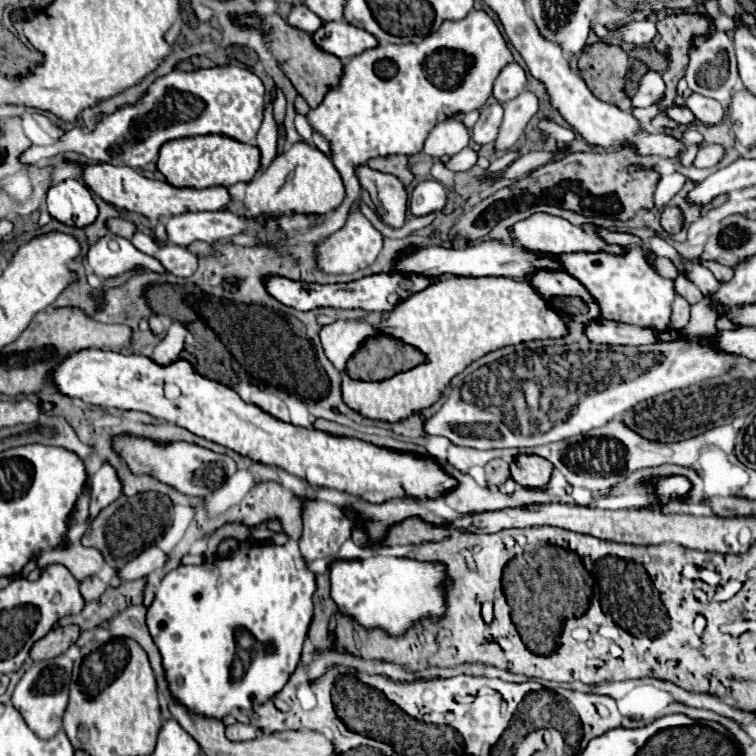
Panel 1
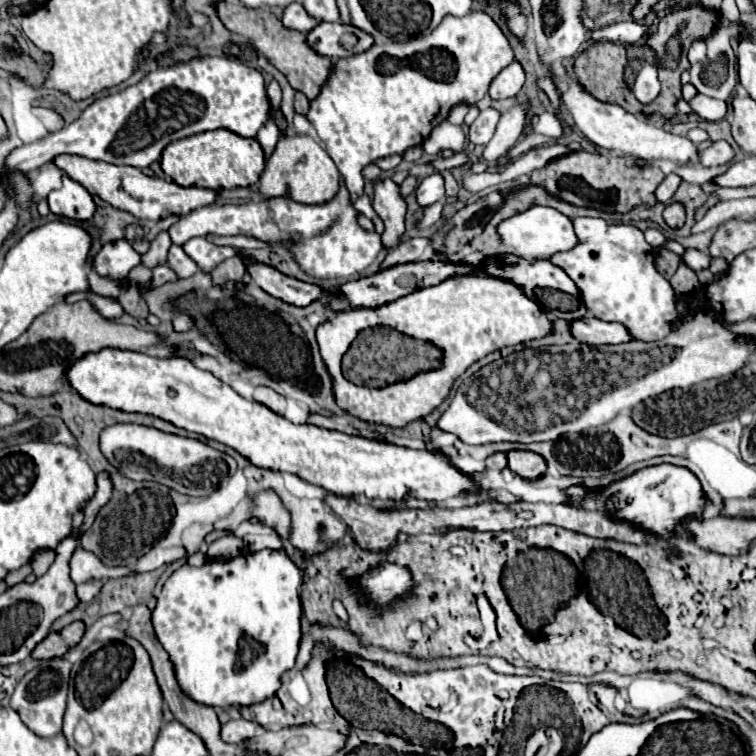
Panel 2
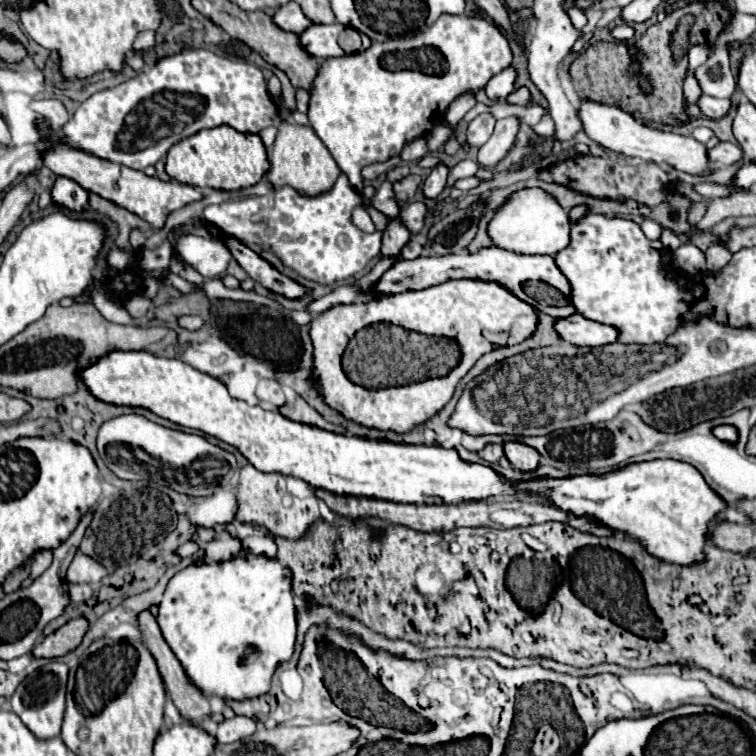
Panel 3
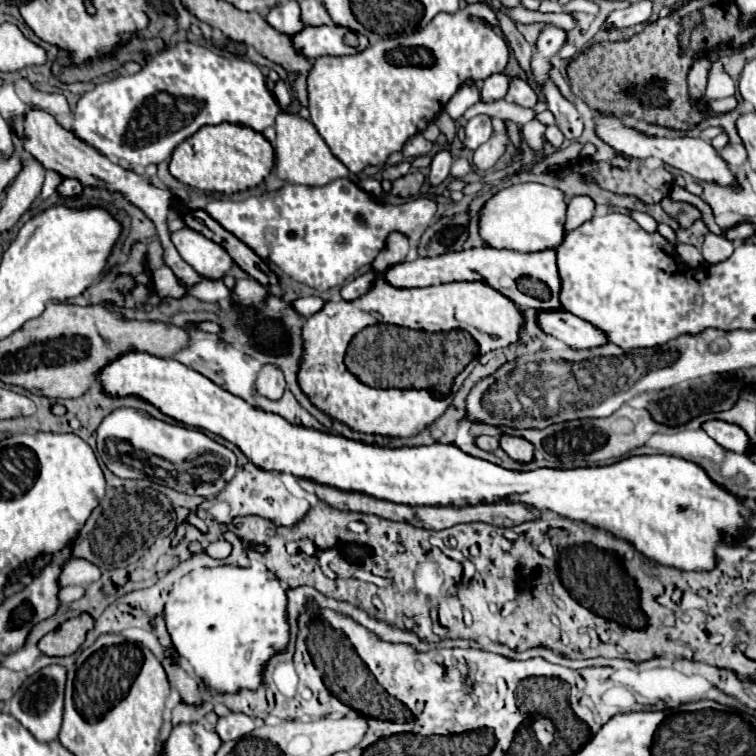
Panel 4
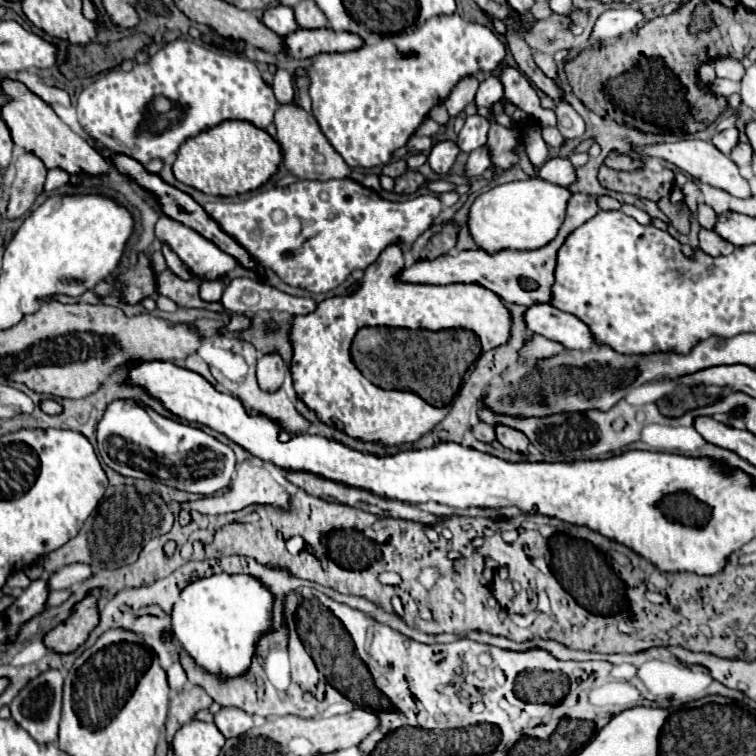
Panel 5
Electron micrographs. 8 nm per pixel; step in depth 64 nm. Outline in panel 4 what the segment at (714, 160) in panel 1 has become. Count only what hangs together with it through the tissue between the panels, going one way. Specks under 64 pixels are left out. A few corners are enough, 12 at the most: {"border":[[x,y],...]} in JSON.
{"border":[[728,144],[718,150],[720,158],[730,168],[746,162],[746,150],[742,144]]}

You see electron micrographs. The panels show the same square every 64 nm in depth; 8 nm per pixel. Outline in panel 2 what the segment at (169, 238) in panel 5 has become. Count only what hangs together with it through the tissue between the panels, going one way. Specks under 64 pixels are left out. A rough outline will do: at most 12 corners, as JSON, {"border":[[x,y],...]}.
{"border":[[348,190],[324,206],[284,197],[180,216],[174,244],[206,272],[232,248],[202,240],[294,238],[300,268],[348,278],[382,250]]}

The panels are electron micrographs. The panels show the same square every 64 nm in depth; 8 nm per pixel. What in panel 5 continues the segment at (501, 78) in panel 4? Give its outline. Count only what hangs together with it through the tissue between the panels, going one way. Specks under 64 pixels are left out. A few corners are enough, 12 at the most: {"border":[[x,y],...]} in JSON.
{"border":[[488,76],[478,88],[474,104],[490,108],[504,98],[498,76]]}

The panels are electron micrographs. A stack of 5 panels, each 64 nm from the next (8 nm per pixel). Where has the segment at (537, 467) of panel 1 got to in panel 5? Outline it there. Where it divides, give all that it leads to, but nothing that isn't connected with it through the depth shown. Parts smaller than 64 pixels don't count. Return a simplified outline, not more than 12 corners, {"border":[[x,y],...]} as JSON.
{"border":[[496,428],[496,440],[512,450],[526,452],[528,438],[518,430]]}

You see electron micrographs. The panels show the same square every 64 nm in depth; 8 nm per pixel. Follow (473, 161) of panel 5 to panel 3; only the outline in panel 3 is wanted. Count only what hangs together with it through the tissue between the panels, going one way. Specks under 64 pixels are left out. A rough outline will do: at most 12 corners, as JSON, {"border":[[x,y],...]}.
{"border":[[520,118],[498,120],[478,152],[478,164],[496,166],[514,146]]}

